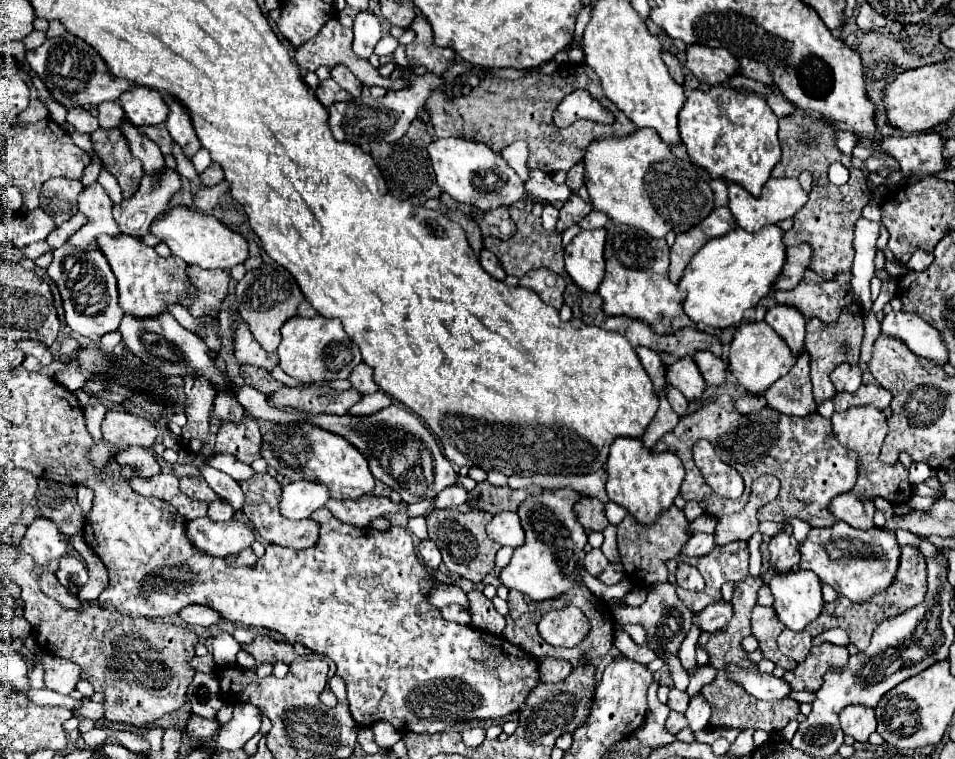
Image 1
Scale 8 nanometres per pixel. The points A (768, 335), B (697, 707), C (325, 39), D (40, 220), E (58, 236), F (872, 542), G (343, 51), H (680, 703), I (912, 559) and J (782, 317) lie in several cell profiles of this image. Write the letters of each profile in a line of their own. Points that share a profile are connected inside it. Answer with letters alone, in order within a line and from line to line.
A
B
C G
D
E
F
H
I
J

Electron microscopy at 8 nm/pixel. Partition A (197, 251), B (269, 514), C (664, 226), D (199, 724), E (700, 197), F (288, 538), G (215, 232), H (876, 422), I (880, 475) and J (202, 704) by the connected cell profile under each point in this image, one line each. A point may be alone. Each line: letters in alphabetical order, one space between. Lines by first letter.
A G
B F
C E
D
H I
J

